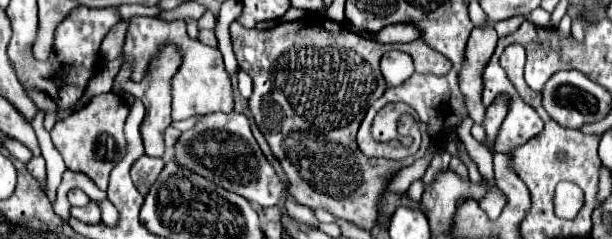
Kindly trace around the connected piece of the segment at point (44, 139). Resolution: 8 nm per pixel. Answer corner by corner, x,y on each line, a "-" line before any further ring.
40,111
32,121
32,126
39,142
41,155
46,162
48,190
46,195
51,203
53,203
56,199
56,190
61,183
66,166
62,156
52,143
50,133
44,129
43,121
44,113

